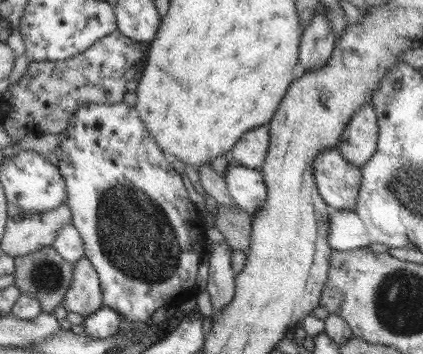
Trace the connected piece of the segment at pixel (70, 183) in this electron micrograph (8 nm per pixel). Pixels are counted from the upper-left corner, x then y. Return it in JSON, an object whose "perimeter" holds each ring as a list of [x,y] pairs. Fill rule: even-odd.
{"perimeter":[[[124,103],[82,104],[58,137],[57,167],[65,182],[70,223],[82,239],[83,256],[97,272],[101,306],[111,308],[123,321],[148,323],[160,306],[176,305],[195,295],[196,269],[207,255],[203,221],[188,197],[180,174],[144,130],[136,109]]]}

